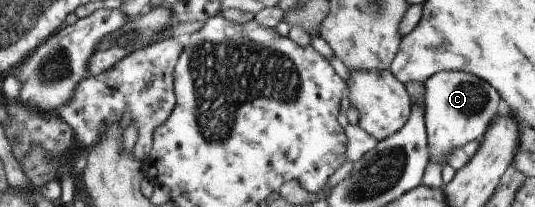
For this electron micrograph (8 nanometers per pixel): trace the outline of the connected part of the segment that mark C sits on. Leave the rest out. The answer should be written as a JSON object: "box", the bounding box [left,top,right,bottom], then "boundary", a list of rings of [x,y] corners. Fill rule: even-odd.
{"box":[423,70,500,165],"boundary":[[[443,70],[432,75],[423,83],[424,127],[428,149],[428,163],[446,165],[444,157],[474,140],[480,141],[488,125],[492,125],[494,115],[500,105],[498,93],[482,79],[470,73]]]}

